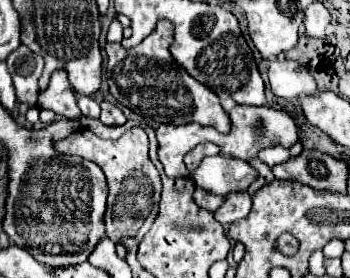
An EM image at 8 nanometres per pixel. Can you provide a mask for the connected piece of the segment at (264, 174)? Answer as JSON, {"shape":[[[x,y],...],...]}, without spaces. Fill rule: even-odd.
{"shape":[[[252,159],[252,167],[256,167],[256,171],[258,171],[258,179],[248,187],[248,193],[254,193],[254,191],[258,191],[260,187],[268,185],[270,181],[274,181],[272,169],[270,169],[266,163],[262,163],[260,159]]]}

